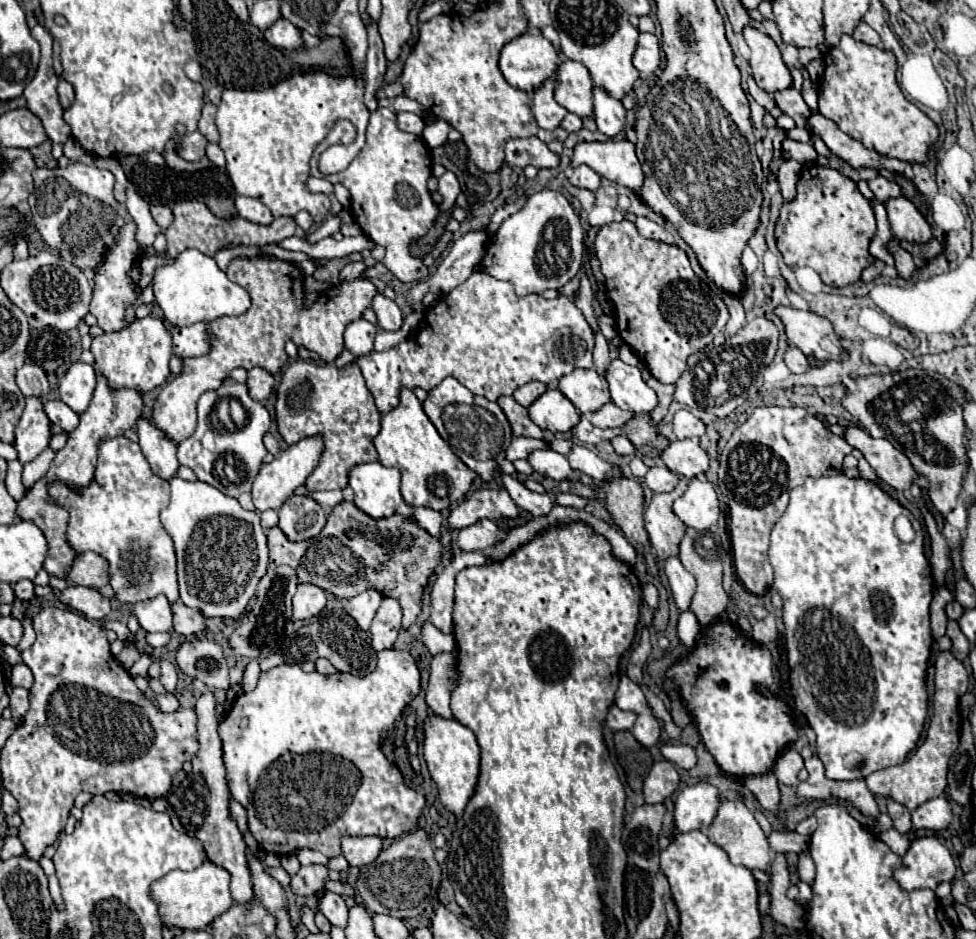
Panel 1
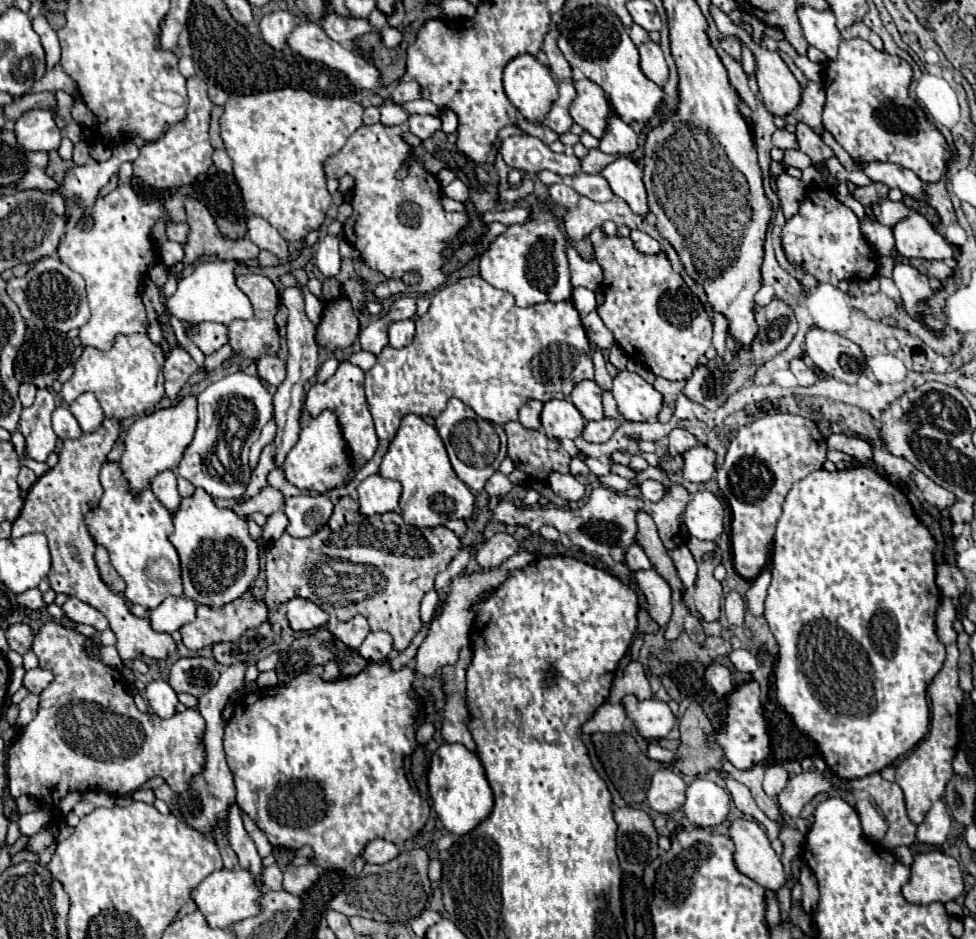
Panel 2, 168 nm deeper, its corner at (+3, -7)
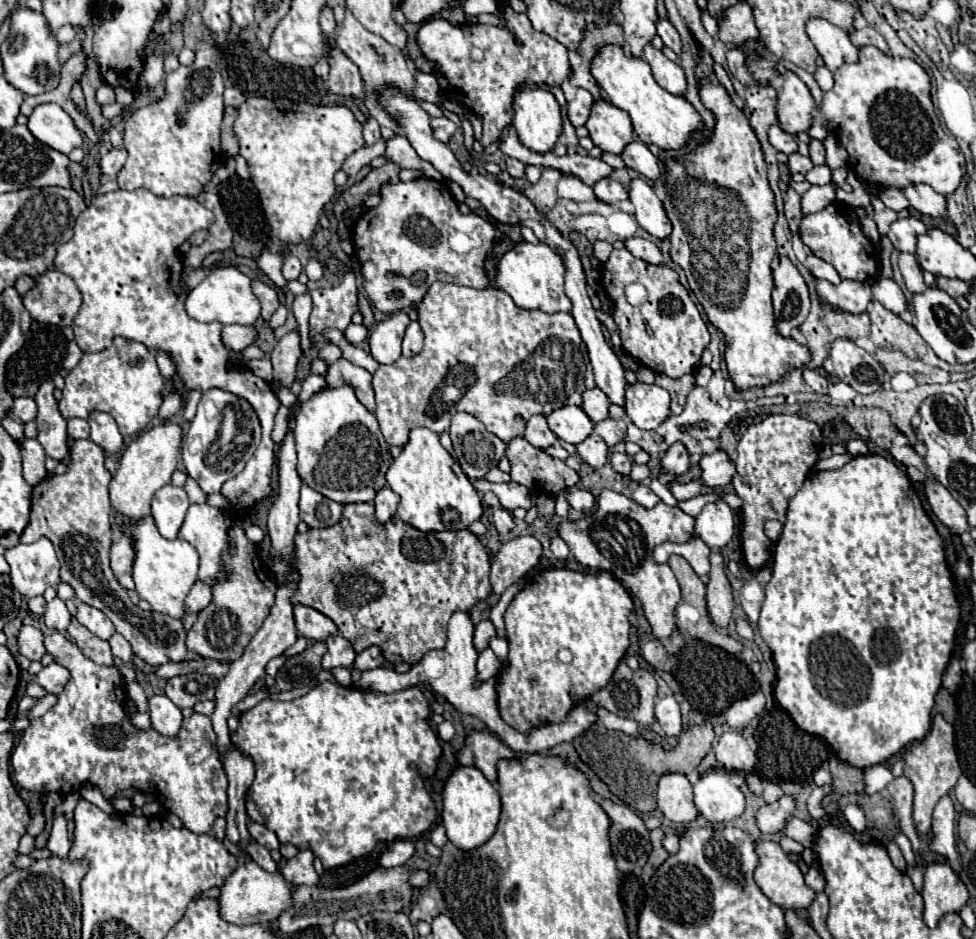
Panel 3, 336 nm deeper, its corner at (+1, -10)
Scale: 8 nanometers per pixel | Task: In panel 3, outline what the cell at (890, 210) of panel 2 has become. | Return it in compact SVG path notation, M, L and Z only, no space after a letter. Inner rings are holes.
M897 218L891 228L887 238L891 240L895 250L901 252L915 252L915 236L919 236L921 232L927 232L927 226L919 220L919 218Z

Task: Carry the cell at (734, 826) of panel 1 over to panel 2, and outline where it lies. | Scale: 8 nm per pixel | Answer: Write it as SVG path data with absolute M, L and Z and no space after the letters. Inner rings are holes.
M735 819L727 829L735 843L737 869L769 891L779 891L787 877L779 855L773 851L767 833L751 819Z

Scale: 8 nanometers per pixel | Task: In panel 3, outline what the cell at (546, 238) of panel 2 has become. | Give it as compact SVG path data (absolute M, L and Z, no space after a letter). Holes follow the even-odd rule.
M519 242L507 254L501 256L497 264L497 274L495 274L495 286L507 292L519 308L543 310L549 314L569 312L571 300L565 296L563 276L565 276L565 266L561 262L561 256L553 248L549 248L543 242L539 244Z

